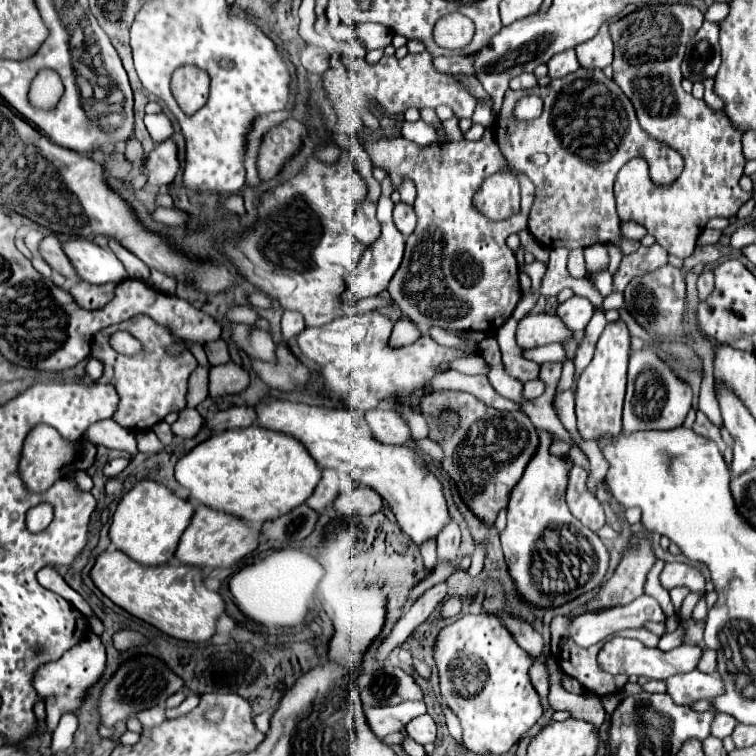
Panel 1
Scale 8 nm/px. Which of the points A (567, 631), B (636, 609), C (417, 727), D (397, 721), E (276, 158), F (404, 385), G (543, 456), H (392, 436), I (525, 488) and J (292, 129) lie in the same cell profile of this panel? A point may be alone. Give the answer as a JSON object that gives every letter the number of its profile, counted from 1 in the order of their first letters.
{"A":1,"B":1,"C":2,"D":3,"E":4,"F":5,"G":6,"H":7,"I":6,"J":4}

